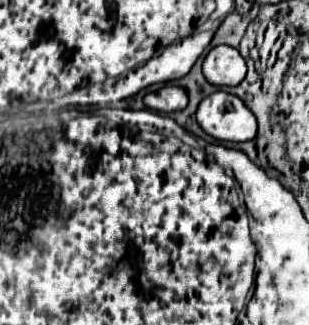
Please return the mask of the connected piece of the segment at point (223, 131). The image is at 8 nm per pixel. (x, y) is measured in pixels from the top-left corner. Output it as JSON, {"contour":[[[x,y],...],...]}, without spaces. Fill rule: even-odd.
{"contour":[[[224,90],[206,96],[198,104],[196,120],[216,140],[244,142],[256,136],[256,116],[252,110],[238,96]]]}

